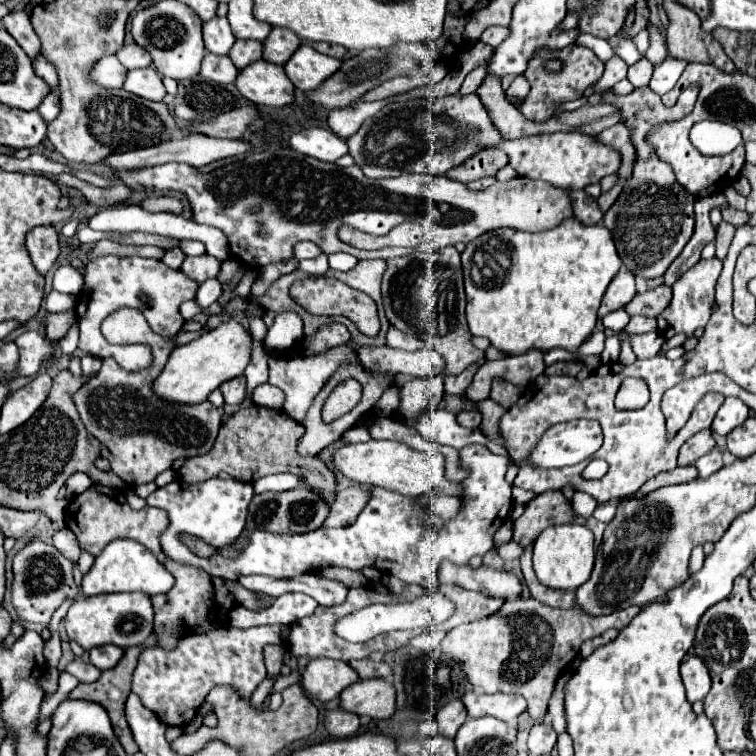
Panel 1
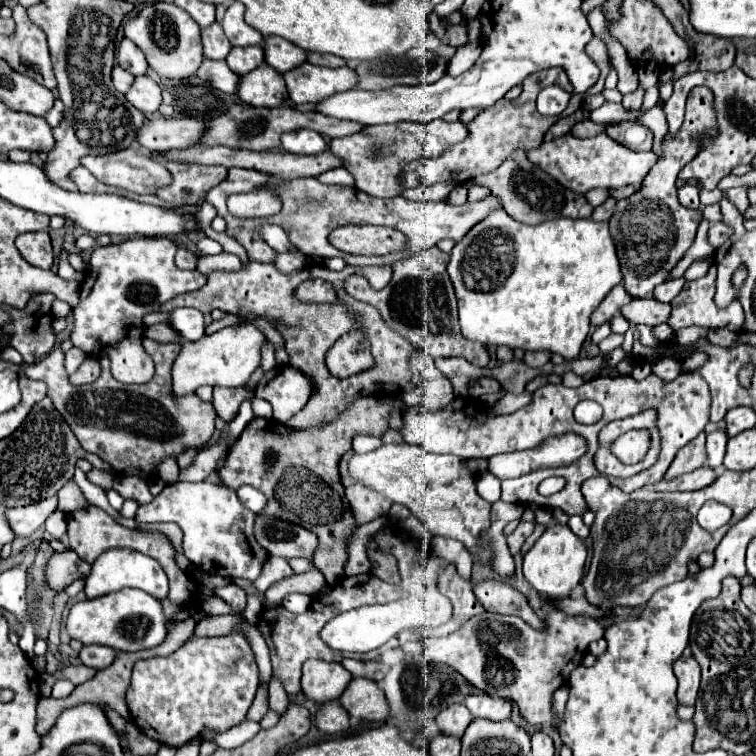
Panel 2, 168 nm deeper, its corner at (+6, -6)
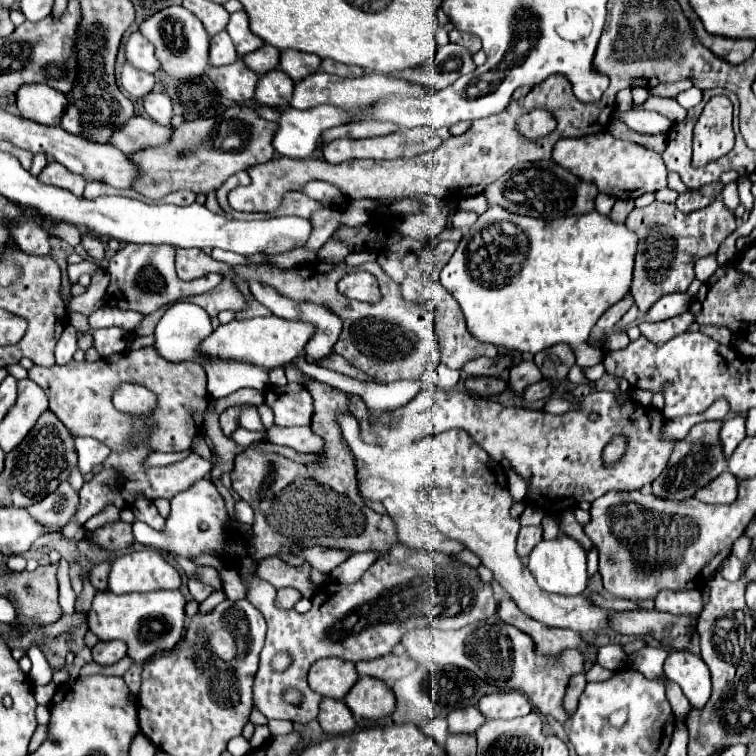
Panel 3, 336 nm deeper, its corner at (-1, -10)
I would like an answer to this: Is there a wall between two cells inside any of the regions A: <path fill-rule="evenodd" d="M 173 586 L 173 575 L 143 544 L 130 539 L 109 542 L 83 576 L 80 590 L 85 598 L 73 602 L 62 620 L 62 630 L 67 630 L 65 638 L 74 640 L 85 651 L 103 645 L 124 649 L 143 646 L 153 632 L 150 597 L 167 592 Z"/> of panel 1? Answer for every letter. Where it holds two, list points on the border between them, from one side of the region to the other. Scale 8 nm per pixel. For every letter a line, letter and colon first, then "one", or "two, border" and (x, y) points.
A: two, border (150, 596), (142, 591), (133, 591), (99, 593), (85, 597)

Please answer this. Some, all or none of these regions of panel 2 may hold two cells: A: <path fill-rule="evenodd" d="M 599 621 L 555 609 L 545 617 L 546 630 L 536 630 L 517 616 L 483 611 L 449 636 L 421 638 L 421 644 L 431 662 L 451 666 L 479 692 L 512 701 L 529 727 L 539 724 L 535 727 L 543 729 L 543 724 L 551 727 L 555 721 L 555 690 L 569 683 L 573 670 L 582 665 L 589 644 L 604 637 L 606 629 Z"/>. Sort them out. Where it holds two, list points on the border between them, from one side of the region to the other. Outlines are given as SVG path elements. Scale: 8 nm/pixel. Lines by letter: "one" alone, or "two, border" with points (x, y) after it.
A: one

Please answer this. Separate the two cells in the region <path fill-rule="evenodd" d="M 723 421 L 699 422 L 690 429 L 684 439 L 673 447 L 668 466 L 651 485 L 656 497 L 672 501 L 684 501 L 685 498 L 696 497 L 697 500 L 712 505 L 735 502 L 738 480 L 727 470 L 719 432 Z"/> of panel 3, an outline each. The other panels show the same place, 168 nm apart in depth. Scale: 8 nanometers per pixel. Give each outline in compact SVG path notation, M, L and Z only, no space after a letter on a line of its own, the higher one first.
M723 421L699 422L690 429L684 439L678 441L673 447L668 466L651 485L656 497L672 501L684 501L685 498L694 497L696 490L706 486L728 468L725 461L719 432Z
M725 470L717 478L713 478L708 485L696 490L694 497L712 505L735 502L737 497L738 480L734 474Z

